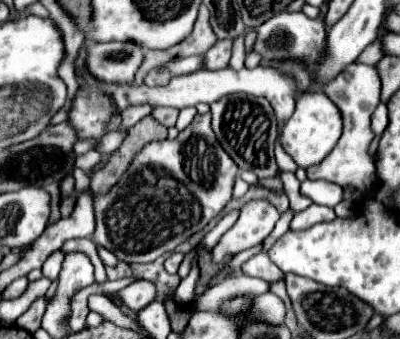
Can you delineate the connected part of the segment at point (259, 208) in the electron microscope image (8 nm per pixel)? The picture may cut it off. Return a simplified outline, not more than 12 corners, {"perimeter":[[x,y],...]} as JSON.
{"perimeter":[[250,201],[212,249],[222,263],[260,245],[280,213],[266,201]]}

